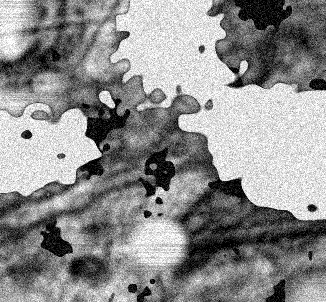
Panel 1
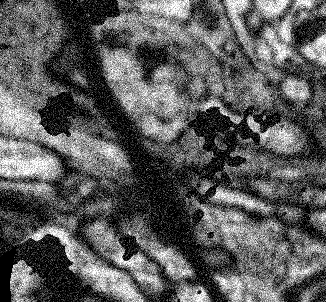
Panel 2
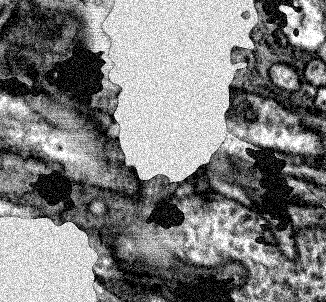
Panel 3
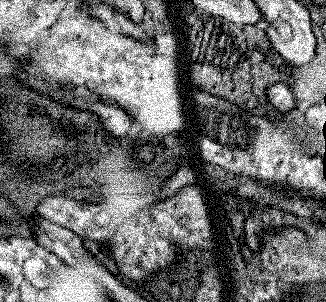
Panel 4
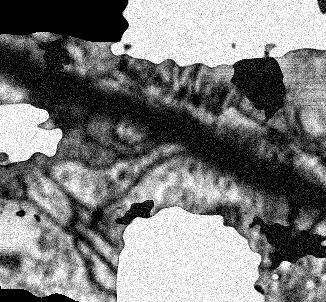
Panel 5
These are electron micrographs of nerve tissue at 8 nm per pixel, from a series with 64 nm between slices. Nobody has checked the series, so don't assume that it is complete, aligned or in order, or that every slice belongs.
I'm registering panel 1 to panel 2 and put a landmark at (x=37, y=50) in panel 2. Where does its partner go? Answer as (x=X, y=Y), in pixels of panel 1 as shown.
(x=279, y=60)

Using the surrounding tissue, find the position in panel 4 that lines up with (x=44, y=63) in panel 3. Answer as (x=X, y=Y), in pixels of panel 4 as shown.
(x=40, y=46)

